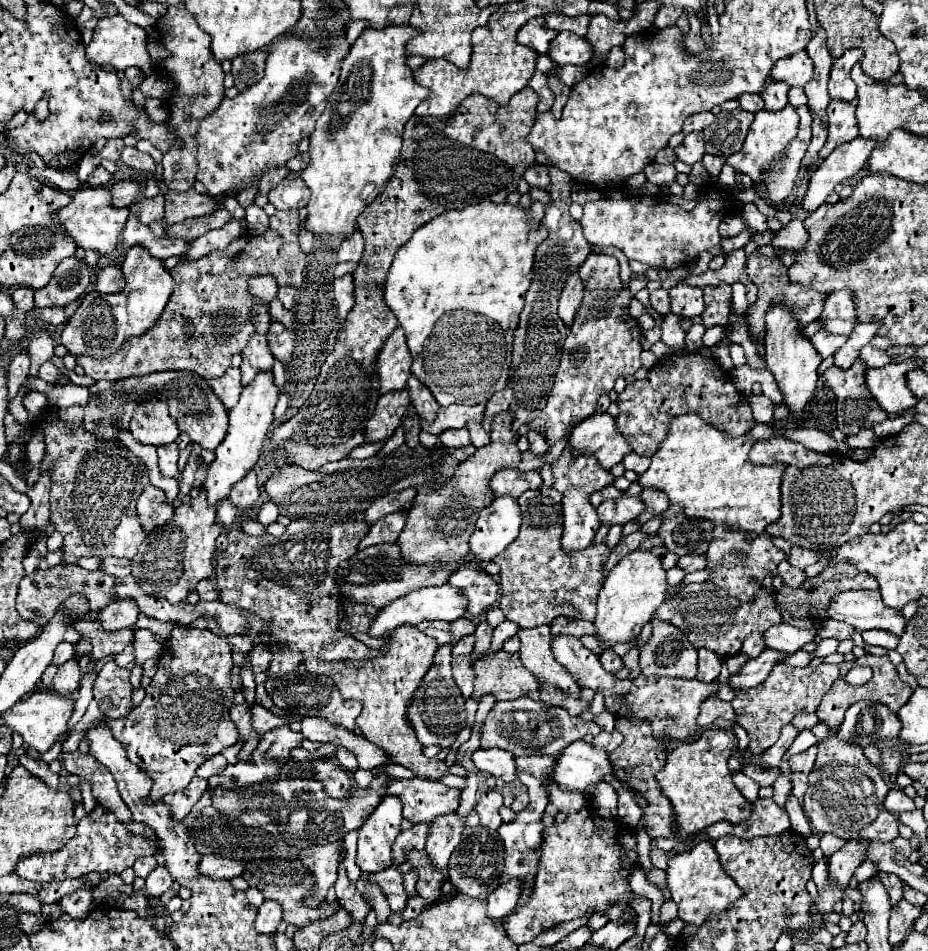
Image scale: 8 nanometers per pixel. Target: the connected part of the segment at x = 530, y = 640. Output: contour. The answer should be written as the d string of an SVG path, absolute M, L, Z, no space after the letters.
M538 625L534 629L520 627L516 635L522 643L520 657L522 657L524 667L540 681L554 683L564 693L580 699L580 687L576 685L574 677L570 677L570 673L566 669L562 669L562 665L558 665L558 661L554 661L554 655L550 649L550 645L552 645L550 627L546 627L546 625Z

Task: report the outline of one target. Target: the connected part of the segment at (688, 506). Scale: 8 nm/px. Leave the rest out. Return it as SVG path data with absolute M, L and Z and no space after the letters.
M696 413L674 417L670 423L670 433L660 445L656 455L652 455L650 469L638 477L638 483L642 487L656 487L662 489L672 503L682 503L684 513L688 517L700 517L710 519L714 525L736 525L742 531L762 533L766 525L778 521L780 517L780 483L782 473L786 465L754 465L748 459L750 447L756 443L756 439L750 439L746 435L742 437L726 437L720 429L714 429L708 421L702 421Z

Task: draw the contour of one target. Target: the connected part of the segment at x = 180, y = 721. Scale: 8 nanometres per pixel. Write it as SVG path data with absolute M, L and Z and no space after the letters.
M174 625L168 643L162 647L158 671L152 677L152 683L146 687L146 697L142 703L126 719L108 719L114 737L126 747L128 759L138 763L142 771L152 777L154 787L150 797L154 801L162 801L162 797L168 793L182 791L208 757L222 753L226 747L232 747L238 741L238 729L230 721L230 707L234 701L234 689L230 685L232 665L232 645L226 639L214 635L210 629Z

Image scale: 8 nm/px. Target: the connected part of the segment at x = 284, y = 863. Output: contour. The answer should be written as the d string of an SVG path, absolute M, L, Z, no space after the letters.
M272 858L271 861L262 859L255 860L255 863L247 862L242 877L251 886L260 889L266 899L278 901L282 905L282 909L284 909L284 921L290 923L290 925L296 925L296 927L306 927L312 921L318 921L318 919L334 915L340 909L340 905L336 901L332 905L328 905L328 901L322 901L322 905L318 905L318 907L302 905L302 897L306 897L306 893L310 893L310 885L314 883L314 877L310 877L310 871L298 859L288 861L288 859Z

